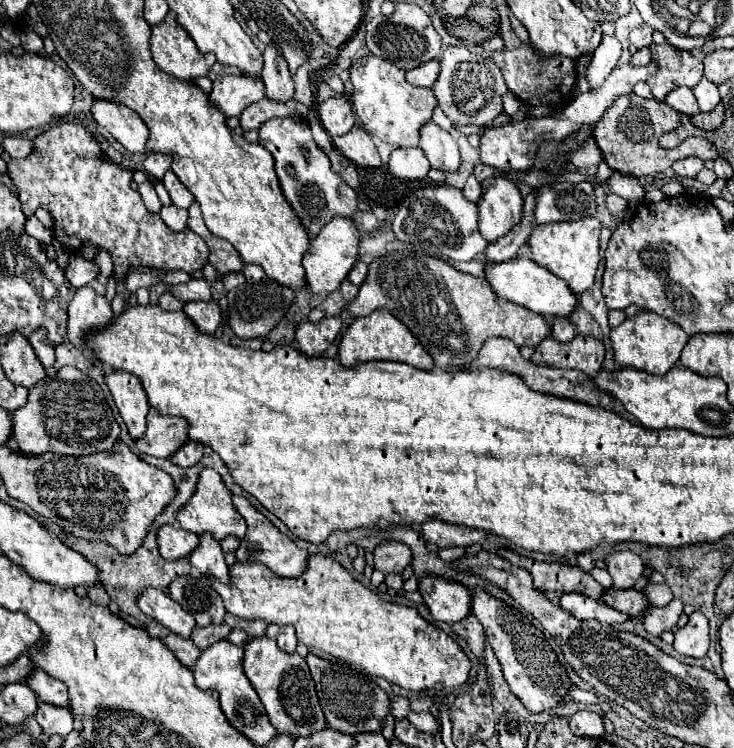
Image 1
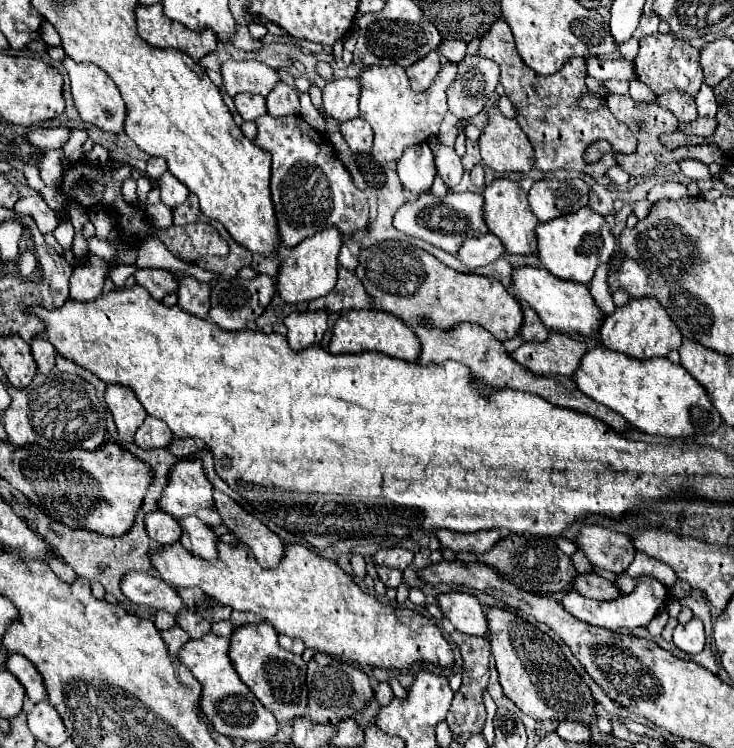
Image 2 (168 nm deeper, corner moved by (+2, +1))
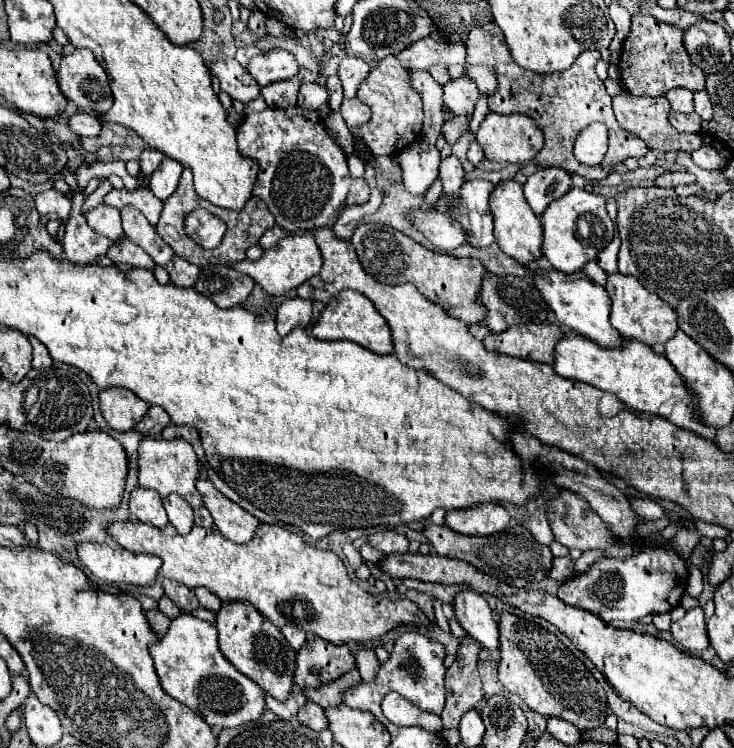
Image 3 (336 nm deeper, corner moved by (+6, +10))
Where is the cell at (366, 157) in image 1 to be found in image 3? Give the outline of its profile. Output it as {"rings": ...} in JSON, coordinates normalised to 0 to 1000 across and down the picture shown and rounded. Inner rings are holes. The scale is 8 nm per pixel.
{"rings":[[[470,131],[467,139],[465,139],[465,155],[467,155],[470,166],[475,168],[475,174],[484,176],[492,166],[500,166],[503,163],[505,147],[489,131],[481,131],[481,134],[473,134]]]}

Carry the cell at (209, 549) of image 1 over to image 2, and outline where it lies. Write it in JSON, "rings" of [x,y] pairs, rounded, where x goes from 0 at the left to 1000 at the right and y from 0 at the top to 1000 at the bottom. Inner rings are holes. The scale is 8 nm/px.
{"rings":[[[255,689],[252,694],[244,694],[244,702],[249,707],[247,726],[255,737],[274,742],[277,747],[296,747],[296,718],[279,699],[274,699],[263,689]]]}

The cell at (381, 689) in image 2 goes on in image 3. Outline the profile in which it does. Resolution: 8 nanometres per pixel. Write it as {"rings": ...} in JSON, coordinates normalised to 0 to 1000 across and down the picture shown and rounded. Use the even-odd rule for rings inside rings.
{"rings":[[[489,866],[486,877],[484,877],[484,885],[486,885],[486,896],[489,896],[489,901],[492,901],[492,906],[497,912],[511,909],[514,898],[516,898],[516,882],[514,882],[514,877],[511,877],[508,869]]]}

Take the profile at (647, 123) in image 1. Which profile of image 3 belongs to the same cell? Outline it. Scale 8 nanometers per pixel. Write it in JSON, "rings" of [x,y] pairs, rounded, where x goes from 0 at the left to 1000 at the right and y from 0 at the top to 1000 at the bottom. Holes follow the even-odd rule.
{"rings":[[[841,126],[834,131],[834,143],[838,147],[838,158],[841,163],[862,176],[865,182],[871,182],[873,187],[881,190],[884,201],[892,201],[892,203],[944,203],[955,195],[960,195],[960,190],[955,187],[952,179],[928,179],[922,174],[917,174],[917,168],[911,166],[909,155],[911,155],[911,136],[903,131],[903,128],[895,128],[895,131],[887,131],[887,128],[862,128],[862,126]]]}

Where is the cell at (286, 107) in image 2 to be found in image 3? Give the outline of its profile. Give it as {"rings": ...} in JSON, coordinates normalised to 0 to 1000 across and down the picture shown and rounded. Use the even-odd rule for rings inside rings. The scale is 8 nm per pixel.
{"rings":[[[405,104],[380,107],[361,118],[356,118],[356,128],[361,131],[366,144],[396,144],[405,142],[405,126],[407,126],[410,110]]]}

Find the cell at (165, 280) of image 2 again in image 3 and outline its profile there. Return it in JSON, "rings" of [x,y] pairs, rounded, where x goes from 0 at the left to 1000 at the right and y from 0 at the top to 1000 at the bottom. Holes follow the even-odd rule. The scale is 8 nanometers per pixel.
{"rings":[[[168,318],[165,324],[159,324],[159,329],[154,329],[154,334],[149,334],[149,345],[157,353],[176,353],[178,358],[198,358],[198,361],[211,361],[211,350],[208,345],[203,345],[203,340],[198,340],[187,326],[176,324],[173,318]]]}

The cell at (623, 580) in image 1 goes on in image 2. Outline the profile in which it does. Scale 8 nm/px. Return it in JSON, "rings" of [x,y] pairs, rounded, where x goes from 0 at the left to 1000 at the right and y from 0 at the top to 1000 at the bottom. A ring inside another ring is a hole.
{"rings":[[[794,702],[783,726],[802,753],[832,766],[849,766],[865,745],[865,731],[854,715],[819,702]]]}

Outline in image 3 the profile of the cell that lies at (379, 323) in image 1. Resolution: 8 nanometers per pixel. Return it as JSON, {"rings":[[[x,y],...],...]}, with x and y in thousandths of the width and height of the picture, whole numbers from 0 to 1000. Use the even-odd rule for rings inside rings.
{"rings":[[[467,388],[443,409],[426,436],[426,449],[435,455],[478,455],[514,473],[535,473],[535,452],[527,428],[514,417],[511,406],[500,396],[484,388]]]}

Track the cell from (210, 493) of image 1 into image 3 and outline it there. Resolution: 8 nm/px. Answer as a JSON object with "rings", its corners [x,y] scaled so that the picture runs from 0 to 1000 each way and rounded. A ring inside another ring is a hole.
{"rings":[[[198,586],[192,591],[189,596],[189,650],[217,658],[219,666],[228,666],[230,660],[238,658],[247,666],[252,666],[260,674],[260,679],[274,679],[277,668],[266,652],[268,642],[271,642],[271,612],[255,588],[225,591],[225,588]]]}

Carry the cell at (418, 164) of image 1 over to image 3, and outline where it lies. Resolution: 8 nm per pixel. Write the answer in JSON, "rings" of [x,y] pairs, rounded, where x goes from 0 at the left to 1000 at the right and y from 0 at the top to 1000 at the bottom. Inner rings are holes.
{"rings":[[[579,187],[563,190],[544,203],[549,249],[565,262],[576,262],[598,233],[598,201]]]}

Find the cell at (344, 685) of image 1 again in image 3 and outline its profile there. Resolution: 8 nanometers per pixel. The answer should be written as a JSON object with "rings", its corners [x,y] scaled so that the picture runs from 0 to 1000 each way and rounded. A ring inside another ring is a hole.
{"rings":[[[424,853],[405,872],[402,914],[410,922],[429,922],[465,906],[481,893],[486,890],[475,864],[454,864],[437,853]]]}

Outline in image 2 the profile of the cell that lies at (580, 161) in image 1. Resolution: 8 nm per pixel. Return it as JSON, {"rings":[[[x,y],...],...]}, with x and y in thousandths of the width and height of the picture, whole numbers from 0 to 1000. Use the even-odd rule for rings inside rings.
{"rings":[[[680,25],[666,39],[666,44],[655,52],[650,74],[674,82],[683,90],[683,114],[688,116],[693,135],[704,146],[702,159],[710,167],[710,172],[718,178],[723,194],[729,199],[729,207],[732,207],[729,226],[734,226],[740,231],[772,226],[772,229],[789,229],[789,231],[797,231],[805,237],[822,237],[827,231],[827,226],[841,221],[841,213],[838,213],[838,207],[822,207],[822,213],[816,218],[800,221],[794,215],[794,205],[805,194],[805,186],[830,189],[830,194],[835,197],[838,205],[862,205],[868,199],[865,180],[857,175],[857,170],[851,170],[832,154],[827,138],[822,138],[822,143],[813,143],[813,148],[808,148],[808,151],[792,148],[792,143],[786,143],[792,127],[800,124],[797,79],[778,79],[775,84],[770,84],[770,90],[764,95],[759,95],[756,100],[748,100],[748,103],[729,100],[707,76],[696,39],[691,36],[691,31],[685,25]]]}

